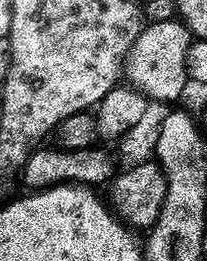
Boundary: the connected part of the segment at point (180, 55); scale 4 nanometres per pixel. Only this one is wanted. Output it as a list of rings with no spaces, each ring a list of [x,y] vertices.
[[[177,17],[159,23],[146,23],[140,37],[136,37],[132,49],[126,55],[125,82],[134,90],[142,92],[150,101],[163,99],[170,103],[173,99],[180,98],[188,88],[186,62],[191,42],[190,30]]]

